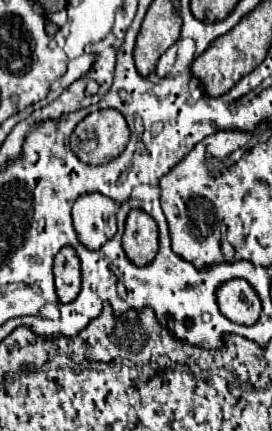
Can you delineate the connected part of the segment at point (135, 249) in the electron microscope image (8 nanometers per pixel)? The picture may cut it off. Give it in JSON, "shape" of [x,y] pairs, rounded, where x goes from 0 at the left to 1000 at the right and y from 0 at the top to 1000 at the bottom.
{"shape":[[[482,487],[460,515],[452,543],[452,580],[489,613],[548,613],[585,580],[577,561],[577,520],[526,487]]]}

